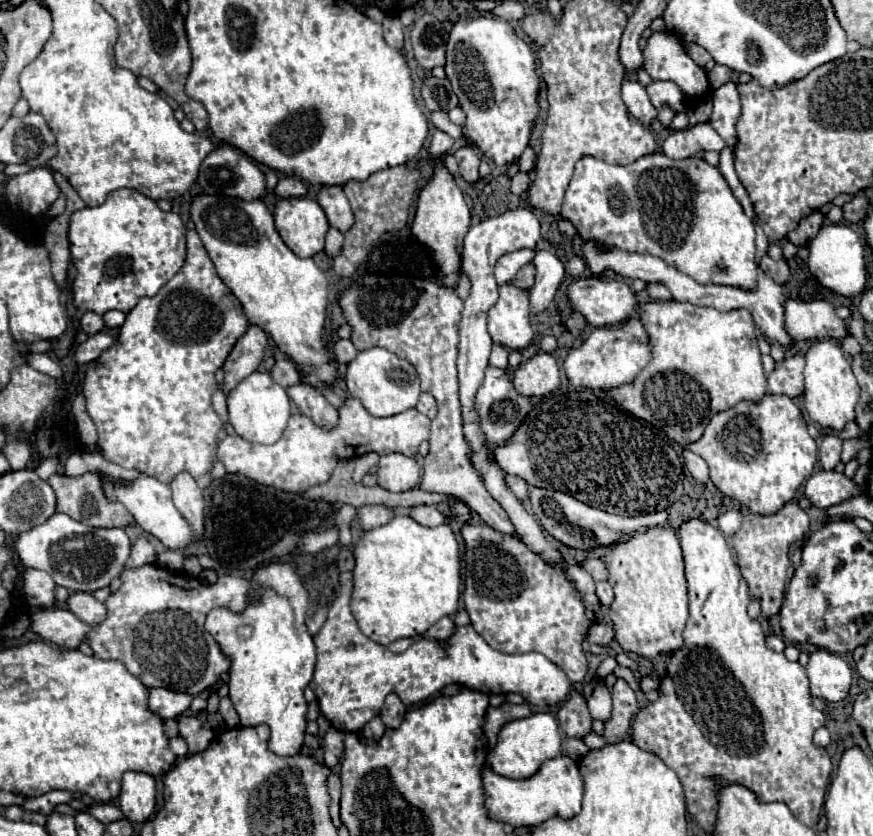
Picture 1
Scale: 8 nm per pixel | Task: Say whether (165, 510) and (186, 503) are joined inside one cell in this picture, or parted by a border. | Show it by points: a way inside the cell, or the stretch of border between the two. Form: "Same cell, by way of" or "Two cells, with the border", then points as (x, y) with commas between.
Two cells, with the border (170, 485), (174, 506), (191, 524), (197, 541)

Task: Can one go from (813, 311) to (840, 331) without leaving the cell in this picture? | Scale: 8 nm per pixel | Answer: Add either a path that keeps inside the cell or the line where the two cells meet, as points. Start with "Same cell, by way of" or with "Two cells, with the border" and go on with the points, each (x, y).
Same cell, by way of (829, 318)

